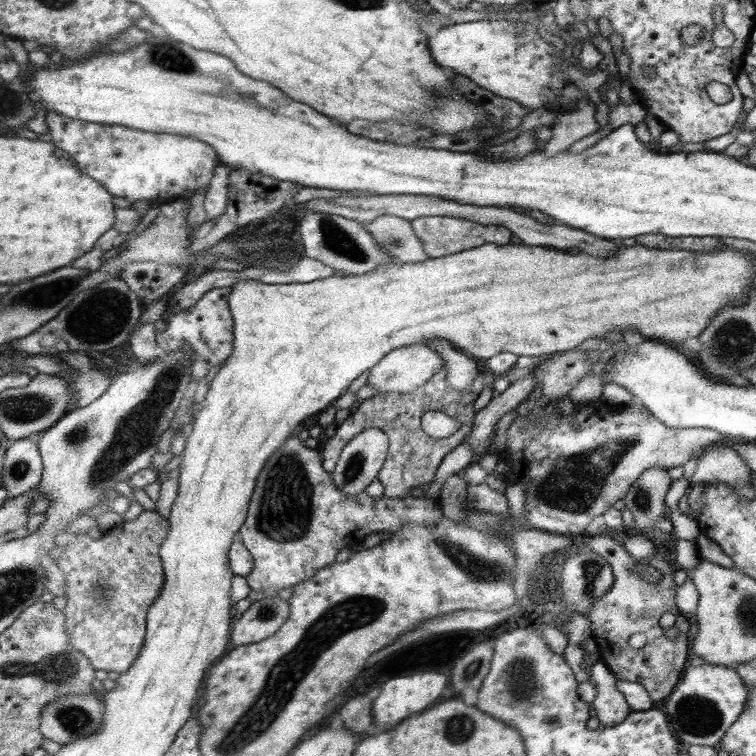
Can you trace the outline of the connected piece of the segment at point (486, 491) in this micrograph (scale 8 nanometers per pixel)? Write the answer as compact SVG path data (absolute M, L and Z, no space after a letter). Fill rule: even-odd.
M485 482L478 485L469 484L466 491L466 505L469 509L490 511L502 517L510 511L505 493L490 488Z

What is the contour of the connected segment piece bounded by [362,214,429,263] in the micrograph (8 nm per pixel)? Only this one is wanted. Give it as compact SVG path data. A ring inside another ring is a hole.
M383 214L362 225L374 237L377 246L397 261L415 263L429 259L420 239L414 234L411 220Z

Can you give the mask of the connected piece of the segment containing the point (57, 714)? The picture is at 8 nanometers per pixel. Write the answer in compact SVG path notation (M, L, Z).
M95 694L57 696L41 712L40 732L58 744L94 734L103 723L104 705Z

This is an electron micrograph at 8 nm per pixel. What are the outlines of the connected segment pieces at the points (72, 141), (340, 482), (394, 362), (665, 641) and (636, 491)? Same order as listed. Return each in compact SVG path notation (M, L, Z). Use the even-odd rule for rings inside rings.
M47 114L46 124L48 124L54 146L66 150L76 160L80 172L98 180L113 196L125 198L133 203L137 200L152 202L158 199L182 199L198 189L207 190L215 166L221 164L220 157L212 146L189 136L146 132L129 126L102 125L97 122L74 120L74 118L70 120L61 114Z
M377 428L366 429L352 438L339 456L332 480L343 493L359 495L377 478L388 453L388 436Z
M424 344L392 350L370 370L368 385L378 393L412 392L444 368L444 359Z
M608 533L595 535L589 541L591 550L608 561L614 576L610 590L600 600L593 602L586 616L591 622L591 636L599 648L600 660L614 673L617 680L641 684L651 695L654 704L660 702L674 690L689 662L690 622L675 601L677 585L672 565L662 558L658 549L652 558L636 561L628 554L623 543L612 539ZM639 566L653 566L664 576L658 583L646 582L635 571ZM666 613L676 616L674 626L679 630L676 638L667 638L664 628L658 623L660 617ZM633 634L645 634L646 643L642 648L632 648L628 643Z
M653 466L645 470L629 488L625 496L625 508L631 512L636 524L636 532L656 527L656 521L668 517L668 507L664 496L672 483L668 469L664 466Z

